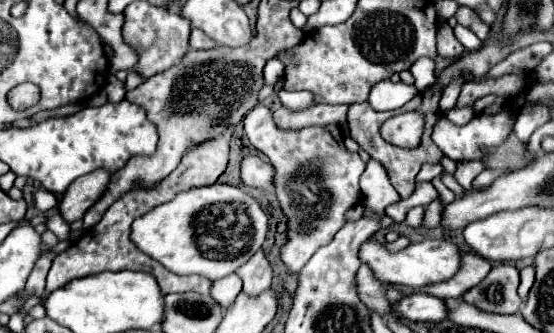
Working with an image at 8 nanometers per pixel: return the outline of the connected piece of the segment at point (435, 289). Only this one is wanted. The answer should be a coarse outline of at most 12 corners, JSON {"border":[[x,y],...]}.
{"border":[[463,254],[461,268],[445,282],[409,288],[405,295],[427,292],[437,298],[457,298],[489,274],[491,264]]}

